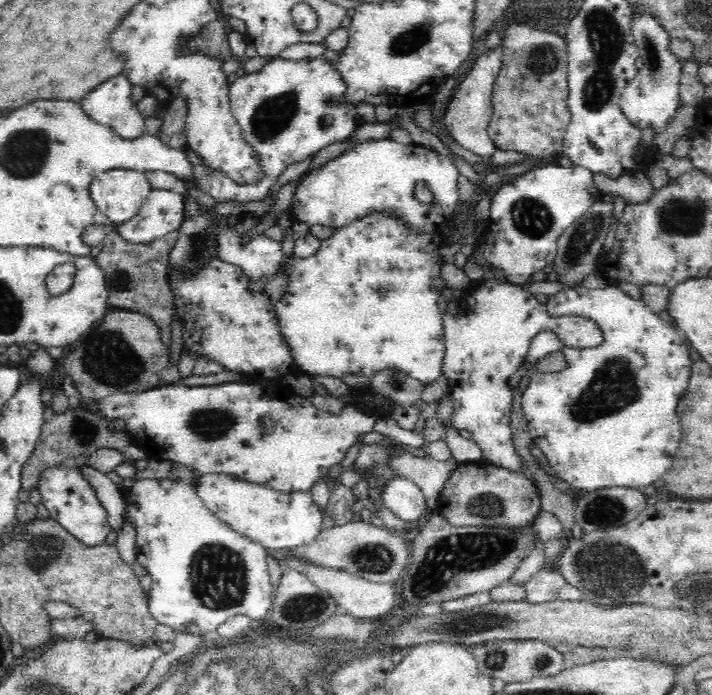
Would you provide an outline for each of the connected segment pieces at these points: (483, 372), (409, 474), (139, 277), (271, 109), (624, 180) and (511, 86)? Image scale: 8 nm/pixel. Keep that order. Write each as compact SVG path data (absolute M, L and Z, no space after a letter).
M482 279L485 282L483 285L478 287L469 287L467 292L462 295L459 300L459 308L458 314L456 316L450 315L444 310L444 336L445 336L445 356L444 356L444 364L442 364L442 374L448 380L448 388L450 395L452 395L452 399L454 399L454 410L451 415L452 424L458 430L468 430L473 435L471 438L474 439L474 442L482 449L482 454L487 458L487 460L493 465L504 467L512 472L518 472L523 474L523 468L521 468L524 463L522 463L522 459L520 455L518 455L517 448L515 447L513 441L513 432L511 429L511 414L513 407L513 390L516 380L516 371L520 366L522 366L523 362L527 360L527 354L529 351L529 346L531 340L538 334L541 330L548 329L551 335L558 336L559 339L570 348L592 348L592 346L600 346L600 343L603 341L602 329L596 323L590 321L590 319L586 319L584 317L576 316L576 315L566 315L566 316L550 316L547 311L547 305L541 304L534 297L530 291L526 290L520 285L514 285L510 282L496 282L495 280Z
M408 450L391 458L391 467L395 476L414 481L424 493L426 504L432 511L438 507L441 490L458 465L459 463L453 460L453 457L450 460L419 458Z
M115 223L103 225L105 237L100 254L94 258L96 265L104 271L108 289L108 304L112 307L136 311L150 318L158 325L161 341L170 348L172 336L172 317L175 316L174 294L168 288L167 264L170 251L179 237L179 231L168 232L146 244L134 244L124 240L118 233Z
M323 55L300 60L278 56L257 72L240 72L230 85L231 112L248 145L259 153L264 178L256 185L238 185L226 173L206 167L194 150L186 147L184 152L193 166L195 187L210 194L220 204L248 204L264 200L289 164L312 157L330 144L348 140L363 123L352 104L333 104L332 101L340 101L346 94L347 83Z
M644 171L626 173L618 178L596 173L593 181L602 194L616 192L626 203L646 202L655 193L655 188Z
M513 24L505 31L502 39L502 70L497 74L494 86L492 120L488 134L498 150L516 150L529 158L542 158L558 153L563 148L563 140L571 122L567 106L569 98L568 51L566 39L558 34L536 30L526 24Z

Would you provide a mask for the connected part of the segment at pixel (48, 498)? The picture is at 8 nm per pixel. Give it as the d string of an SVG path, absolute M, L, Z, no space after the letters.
M54 464L40 474L36 485L41 503L48 509L48 518L58 521L68 533L88 546L96 546L106 540L112 530L107 510L101 505L90 483L80 474L79 467L64 468Z

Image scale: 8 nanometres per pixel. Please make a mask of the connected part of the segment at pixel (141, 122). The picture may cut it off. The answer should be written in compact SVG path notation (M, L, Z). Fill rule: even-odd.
M120 74L116 78L102 82L100 86L96 86L80 104L92 120L108 126L117 134L118 138L126 140L139 138L145 134L145 117L137 110L137 102L132 99L133 86L128 78Z

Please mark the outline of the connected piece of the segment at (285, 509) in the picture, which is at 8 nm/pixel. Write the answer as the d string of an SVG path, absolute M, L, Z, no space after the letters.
M211 472L199 475L198 496L216 517L236 532L267 549L292 549L312 542L320 533L323 511L312 501L310 490L283 493L232 474Z

